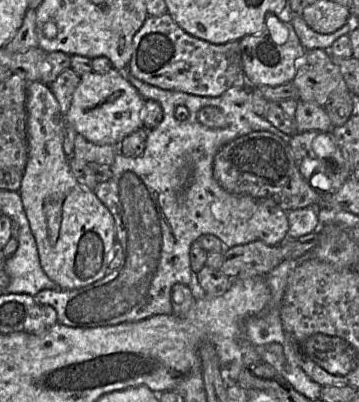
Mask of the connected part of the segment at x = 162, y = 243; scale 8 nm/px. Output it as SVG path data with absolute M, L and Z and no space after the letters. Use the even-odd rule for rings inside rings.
M127 69L124 71L127 80L137 89L145 100L158 102L163 109L163 119L154 128L148 130L146 146L139 157L126 157L117 152L110 166L112 177L98 183L95 195L109 209L115 221L116 241L123 249L121 265L108 272L102 279L71 290L42 290L35 295L35 300L44 305L50 305L57 313L57 322L73 328L93 328L118 325L127 322L137 322L154 315L173 314L171 289L177 284L189 286L193 279L190 266L191 245L204 234L218 237L225 248L245 245L258 240L249 226L256 207L257 200L250 196L234 195L221 187L213 175L213 161L218 151L228 142L256 131L268 131L290 144L289 135L273 126L265 117L253 111L250 88L232 87L218 97L207 97L186 92L165 90L150 85L132 76ZM177 106L185 106L189 115L184 120L174 116ZM206 106L218 107L227 119L228 126L213 129L204 126L198 120L198 112Z

